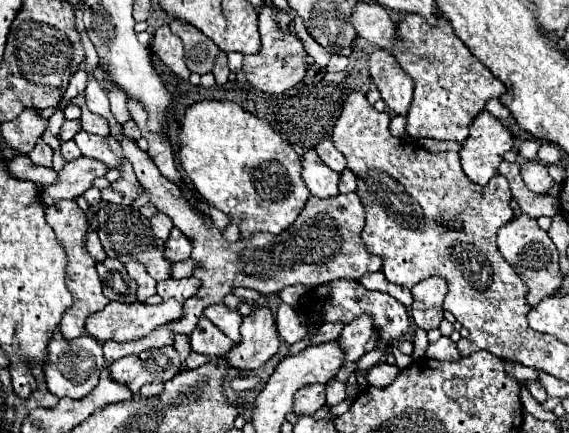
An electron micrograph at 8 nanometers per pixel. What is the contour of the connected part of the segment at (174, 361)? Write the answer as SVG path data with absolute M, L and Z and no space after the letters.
M161 347L113 361L107 365L107 371L115 383L129 387L133 397L139 397L139 389L143 385L173 379L177 375L179 361L179 353L173 347Z

